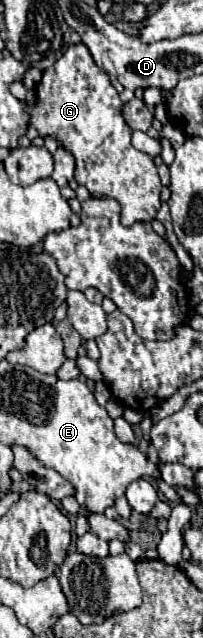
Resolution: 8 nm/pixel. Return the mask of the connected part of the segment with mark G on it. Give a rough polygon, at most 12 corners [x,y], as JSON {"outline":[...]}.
{"outline":[[83,43],[27,105],[75,155],[77,183],[153,221],[161,181]]}

